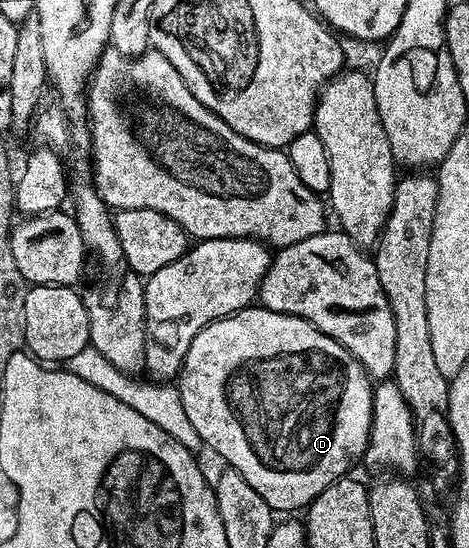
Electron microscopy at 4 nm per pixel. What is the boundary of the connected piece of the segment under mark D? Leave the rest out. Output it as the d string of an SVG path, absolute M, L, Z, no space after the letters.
M260 304L247 306L243 310L237 310L234 314L219 319L218 322L207 324L207 328L203 328L203 332L199 332L195 340L191 340L191 348L187 348L187 356L181 365L179 389L183 396L183 408L187 408L187 416L195 432L199 432L202 443L206 447L210 446L232 470L239 472L239 476L243 476L243 480L247 480L247 484L251 484L251 488L255 488L255 492L259 492L259 496L267 500L267 504L274 512L304 511L309 503L315 500L315 496L323 492L323 488L327 488L335 480L346 477L352 471L349 469L357 461L360 463L364 459L365 449L369 447L375 386L361 369L361 363L351 356L351 352L347 352L347 348L343 348L343 344L319 332L307 320L299 316L271 312Z

